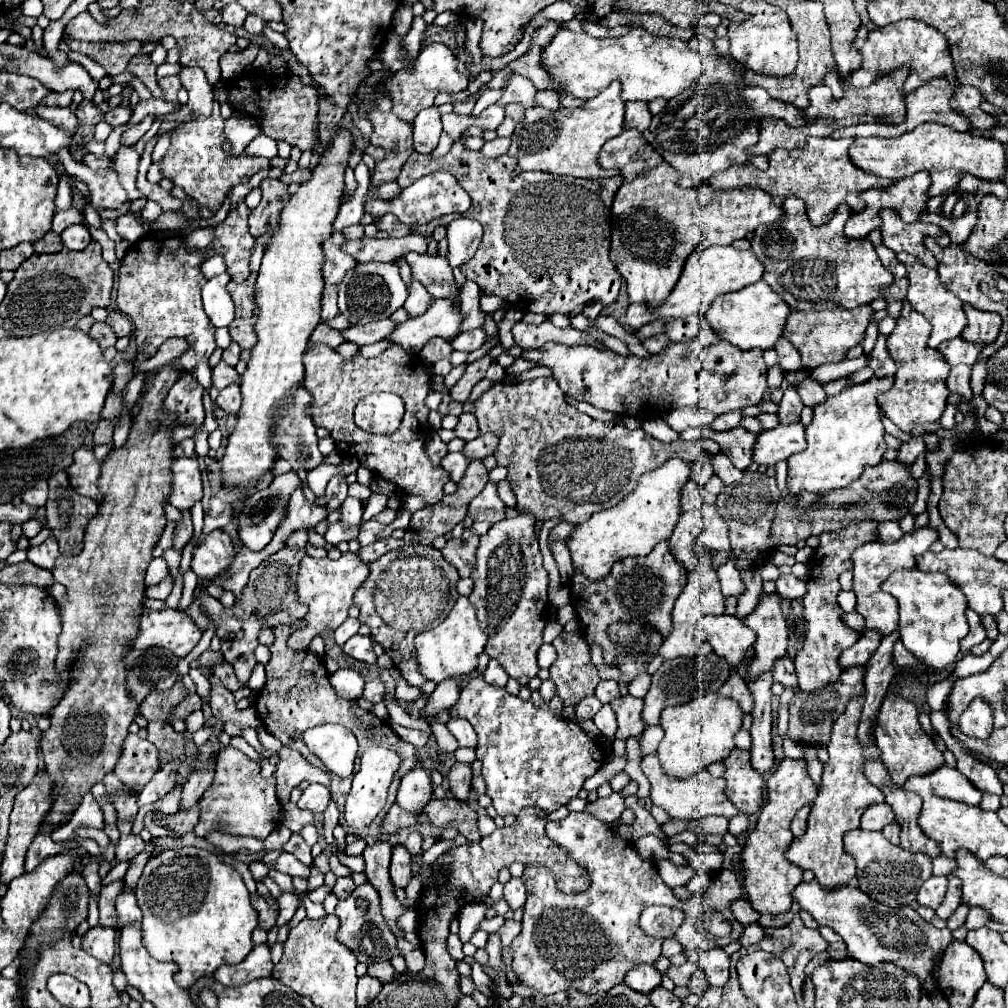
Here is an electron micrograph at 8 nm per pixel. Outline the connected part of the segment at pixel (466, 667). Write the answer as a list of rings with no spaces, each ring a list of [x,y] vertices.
[[[459,596],[455,606],[451,608],[451,612],[447,614],[447,618],[437,628],[417,634],[417,638],[415,638],[421,674],[427,680],[433,680],[435,684],[439,684],[441,680],[451,678],[451,676],[455,676],[455,678],[465,676],[475,670],[477,656],[483,652],[485,642],[487,642],[487,636],[479,626],[477,610],[473,608],[473,604],[469,602],[467,596]]]

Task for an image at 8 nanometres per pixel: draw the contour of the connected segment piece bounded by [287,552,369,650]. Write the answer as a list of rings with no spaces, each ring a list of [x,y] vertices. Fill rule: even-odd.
[[[345,552],[339,560],[329,560],[329,558],[311,558],[311,556],[305,556],[301,560],[301,568],[299,568],[299,580],[297,580],[297,596],[299,596],[299,602],[307,604],[309,606],[309,612],[305,616],[307,620],[307,626],[303,630],[297,630],[289,636],[287,644],[291,648],[307,648],[311,638],[321,634],[321,632],[333,632],[337,630],[345,618],[347,618],[347,612],[353,604],[353,594],[355,590],[367,580],[369,576],[369,568],[353,554],[353,552]]]

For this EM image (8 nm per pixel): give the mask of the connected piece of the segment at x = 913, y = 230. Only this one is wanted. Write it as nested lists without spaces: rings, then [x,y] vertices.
[[[887,208],[881,210],[879,216],[883,218],[881,232],[883,232],[883,244],[887,248],[891,248],[893,252],[909,252],[917,256],[923,264],[937,268],[935,256],[923,244],[925,234],[919,224],[905,224],[901,216],[897,216],[897,212]]]

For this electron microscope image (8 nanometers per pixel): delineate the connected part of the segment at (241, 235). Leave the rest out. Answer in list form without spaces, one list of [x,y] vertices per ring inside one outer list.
[[[245,202],[233,206],[229,216],[215,228],[215,238],[211,242],[211,248],[223,256],[233,282],[243,282],[249,276],[249,256],[255,246],[255,238],[247,228],[249,212]]]

